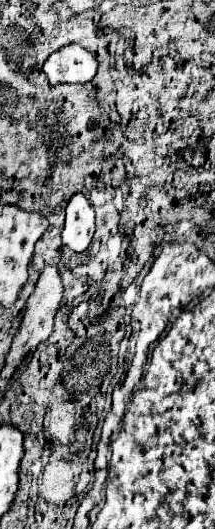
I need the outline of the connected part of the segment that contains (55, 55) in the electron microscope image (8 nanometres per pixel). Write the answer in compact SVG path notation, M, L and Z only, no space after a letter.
M77 43L53 51L43 65L43 73L47 75L51 85L89 83L95 77L95 71L97 71L97 61L93 53Z

